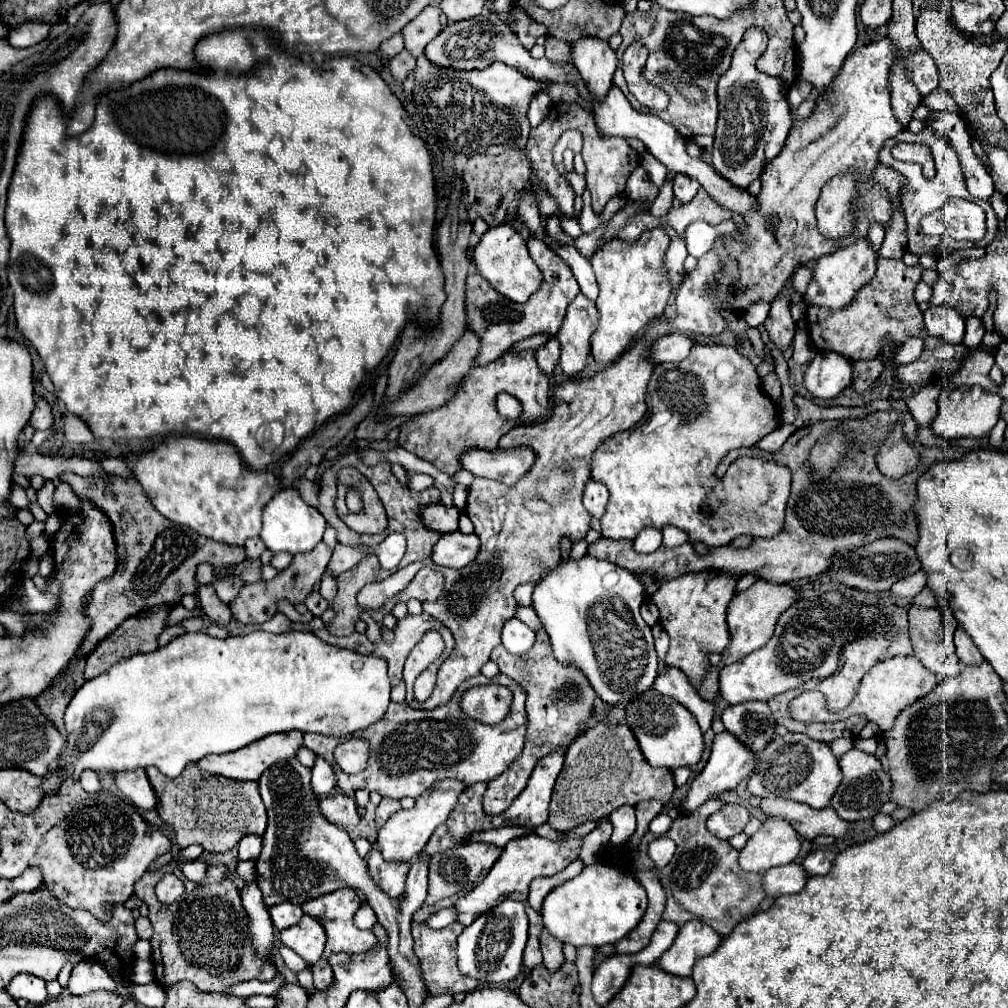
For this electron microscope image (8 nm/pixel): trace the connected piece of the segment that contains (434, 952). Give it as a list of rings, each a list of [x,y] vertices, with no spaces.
[[[412,922],[412,936],[414,936],[414,948],[420,950],[420,968],[422,978],[430,994],[456,994],[456,992],[472,992],[480,990],[484,984],[476,982],[474,978],[468,978],[460,974],[456,964],[456,938],[464,930],[460,922],[454,922],[442,930],[432,930],[426,924]]]

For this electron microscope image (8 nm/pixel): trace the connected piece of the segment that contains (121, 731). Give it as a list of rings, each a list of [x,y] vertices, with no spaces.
[[[186,632],[182,636],[172,638],[166,646],[148,652],[148,654],[136,654],[124,662],[118,662],[116,666],[112,666],[106,674],[100,674],[98,678],[92,678],[88,682],[84,682],[84,686],[74,694],[74,698],[70,700],[68,708],[66,708],[66,748],[62,752],[62,756],[56,760],[56,768],[62,768],[60,772],[52,772],[46,774],[46,788],[48,794],[56,794],[56,790],[60,788],[60,784],[66,780],[66,776],[74,776],[80,778],[80,772],[86,768],[92,770],[106,770],[106,772],[120,772],[120,770],[132,770],[132,768],[148,768],[148,766],[156,766],[164,776],[168,778],[176,778],[180,776],[180,772],[186,768],[186,764],[190,762],[198,762],[200,758],[208,756],[208,754],[226,754],[226,752],[234,752],[240,750],[242,746],[248,746],[264,736],[276,734],[276,732],[290,732],[290,730],[300,730],[300,732],[318,732],[318,734],[326,734],[326,736],[346,736],[352,734],[356,730],[368,728],[370,724],[378,722],[384,716],[384,710],[390,704],[390,688],[388,688],[388,668],[386,662],[382,658],[376,656],[360,656],[354,654],[352,650],[340,650],[334,648],[326,642],[322,642],[316,634],[312,632],[288,632],[288,634],[272,634],[272,632],[250,632],[246,636],[238,636],[238,638],[212,638],[206,632]]]

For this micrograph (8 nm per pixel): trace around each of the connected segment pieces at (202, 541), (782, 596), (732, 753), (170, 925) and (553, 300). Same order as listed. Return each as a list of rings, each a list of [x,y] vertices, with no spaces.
[[[70,472],[62,474],[62,480],[68,482],[82,500],[88,500],[96,508],[104,510],[104,516],[112,522],[118,548],[118,566],[112,578],[106,578],[96,586],[96,590],[92,590],[90,602],[86,604],[86,614],[90,616],[90,634],[84,636],[76,656],[68,668],[62,670],[60,678],[72,672],[80,658],[88,658],[88,654],[96,648],[96,642],[102,642],[108,634],[112,634],[112,630],[116,630],[124,618],[150,610],[156,604],[180,604],[184,594],[194,594],[198,590],[194,572],[200,562],[210,562],[214,568],[224,568],[244,560],[242,546],[196,536],[194,530],[180,524],[176,526],[168,518],[160,516],[136,480],[126,482],[118,476],[110,476],[108,480],[90,480]]]
[[[756,580],[750,588],[738,592],[730,606],[728,606],[728,628],[730,628],[730,636],[732,636],[732,642],[730,646],[722,652],[724,660],[720,666],[714,666],[708,670],[706,674],[706,680],[700,688],[700,696],[704,700],[714,700],[714,696],[718,694],[718,670],[724,666],[724,664],[732,664],[736,660],[742,660],[746,654],[754,652],[756,648],[764,646],[772,634],[774,634],[774,626],[780,618],[780,614],[784,610],[788,610],[794,602],[800,600],[800,592],[790,586],[790,584],[776,584],[776,582],[764,582],[764,580]]]
[[[722,732],[716,734],[714,744],[712,744],[712,754],[708,764],[704,766],[704,770],[692,780],[690,790],[682,802],[682,812],[694,812],[698,806],[702,806],[706,800],[710,798],[718,798],[722,792],[734,790],[752,770],[754,770],[756,758],[750,750],[746,750],[746,746],[740,746],[740,742],[736,738],[732,738],[732,734]]]
[[[162,866],[158,870],[146,872],[134,886],[134,894],[140,896],[148,904],[148,918],[154,926],[154,934],[150,938],[152,942],[152,962],[156,980],[162,986],[172,986],[180,980],[190,980],[196,984],[202,992],[228,992],[238,982],[248,980],[260,980],[268,982],[276,974],[274,962],[264,962],[252,950],[252,936],[248,934],[248,916],[240,900],[240,892],[234,886],[230,874],[224,866],[210,866],[208,876],[202,884],[186,890],[180,900],[176,900],[172,906],[160,906],[154,886],[166,872],[176,872],[180,876],[180,870],[170,870],[168,866]]]
[[[528,240],[528,250],[532,260],[542,260],[542,286],[538,292],[534,292],[526,304],[516,304],[510,300],[504,300],[500,292],[496,292],[480,274],[470,274],[466,280],[466,316],[468,316],[468,328],[472,328],[480,336],[480,354],[476,358],[476,366],[486,366],[494,360],[498,360],[508,348],[512,348],[516,342],[544,334],[548,338],[554,338],[560,332],[564,314],[568,304],[578,296],[580,288],[578,282],[570,270],[570,266],[554,254],[544,242],[540,240]]]

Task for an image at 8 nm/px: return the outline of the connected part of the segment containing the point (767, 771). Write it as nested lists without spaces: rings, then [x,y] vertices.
[[[788,734],[772,740],[758,756],[758,762],[760,768],[748,780],[748,790],[760,798],[790,798],[812,808],[826,808],[830,806],[830,800],[842,780],[840,764],[830,746],[816,742],[804,734]]]

